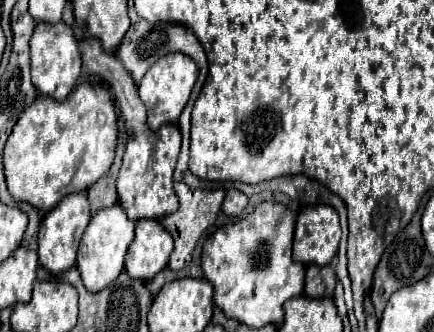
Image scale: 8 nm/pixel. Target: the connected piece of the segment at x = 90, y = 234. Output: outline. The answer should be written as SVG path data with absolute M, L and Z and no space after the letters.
M116 203L114 207L102 209L92 217L90 225L82 235L82 243L78 249L78 265L76 265L80 269L82 283L88 291L92 293L102 291L104 287L108 287L108 283L116 281L116 275L120 275L120 271L124 269L124 257L132 239L134 239L134 221L130 221L124 215L124 209L120 207L120 203Z

